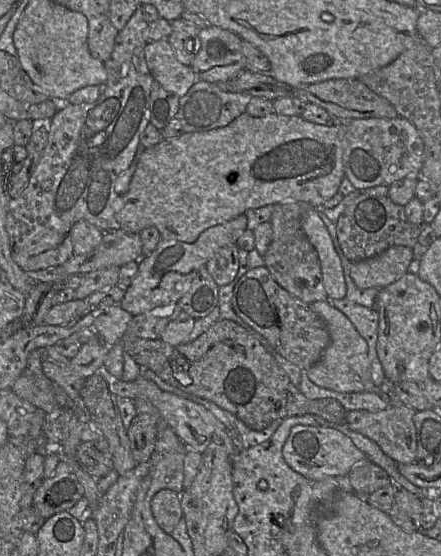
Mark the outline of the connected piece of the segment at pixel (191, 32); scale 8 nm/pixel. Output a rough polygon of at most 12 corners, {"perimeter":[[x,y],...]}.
{"perimeter":[[176,19],[168,38],[176,58],[191,66],[200,28]]}

